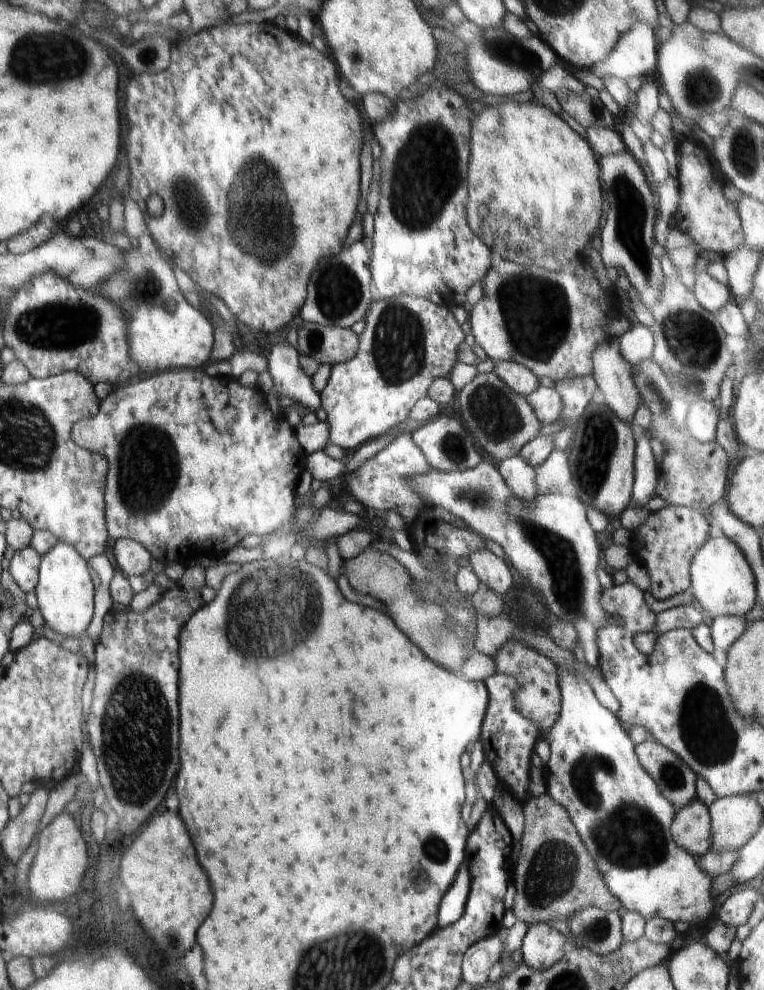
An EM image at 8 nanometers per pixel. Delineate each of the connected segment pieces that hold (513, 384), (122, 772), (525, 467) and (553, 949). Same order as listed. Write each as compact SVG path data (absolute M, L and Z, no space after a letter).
M500 361L495 364L494 373L501 378L512 391L528 396L533 393L539 385L539 378L524 365L514 361Z
M181 586L166 590L162 598L153 604L146 611L134 612L132 610L112 610L112 614L106 614L104 626L99 638L99 644L95 646L94 660L96 662L95 672L93 674L93 682L90 688L90 702L88 703L88 715L86 720L86 730L90 734L90 748L96 756L96 766L98 766L98 774L100 774L100 787L104 790L106 796L107 809L112 806L112 810L118 814L118 822L120 822L120 832L124 836L132 836L134 832L138 832L138 828L150 818L150 814L158 808L158 804L162 802L164 794L170 790L170 784L180 768L180 760L178 760L178 672L179 672L179 634L184 624L200 607L207 603L204 602L198 590L186 590Z
M519 454L498 461L496 465L515 495L525 503L534 503L537 490L536 468L524 462Z
M547 923L528 927L521 946L523 962L532 972L548 970L564 956L567 938Z

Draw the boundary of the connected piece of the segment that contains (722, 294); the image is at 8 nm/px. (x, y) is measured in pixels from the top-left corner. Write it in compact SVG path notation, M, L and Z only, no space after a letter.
M706 271L695 274L695 284L692 289L700 306L714 314L724 306L724 303L733 299L729 288Z

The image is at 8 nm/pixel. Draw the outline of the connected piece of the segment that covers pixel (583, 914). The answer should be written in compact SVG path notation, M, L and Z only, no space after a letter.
M589 906L572 913L566 921L575 945L596 954L610 954L625 941L621 931L621 917L616 911L606 912Z

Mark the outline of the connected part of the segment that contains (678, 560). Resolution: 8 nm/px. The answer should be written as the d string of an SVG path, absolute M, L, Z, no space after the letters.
M668 505L652 511L646 521L633 529L632 546L638 546L638 556L646 562L650 577L650 592L656 600L686 592L691 584L690 569L697 550L710 538L709 516L693 508Z

